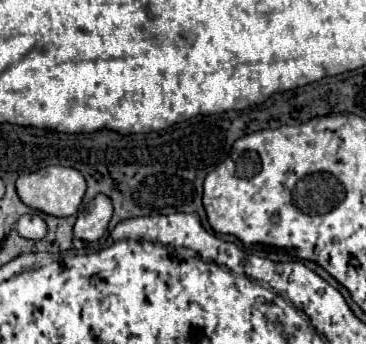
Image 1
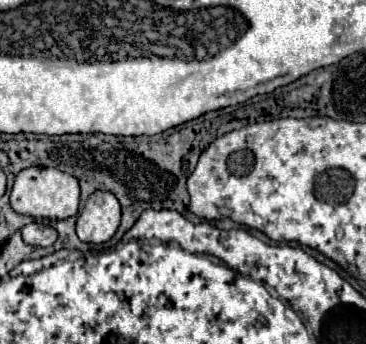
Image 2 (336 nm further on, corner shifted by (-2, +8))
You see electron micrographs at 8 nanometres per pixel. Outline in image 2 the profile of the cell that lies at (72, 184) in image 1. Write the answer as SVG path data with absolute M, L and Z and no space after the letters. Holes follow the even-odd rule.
M30 166L22 170L16 180L10 194L10 204L20 214L30 214L34 218L48 218L48 220L64 220L70 216L76 216L80 202L80 186L78 180L72 174L66 174L58 168L40 168Z

